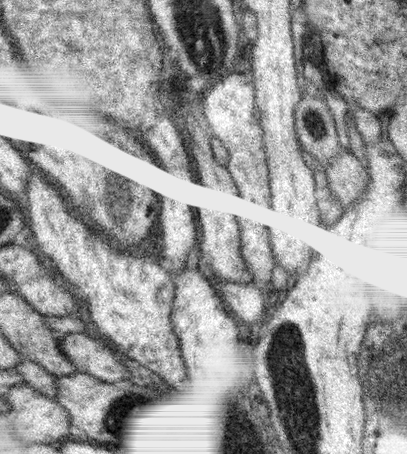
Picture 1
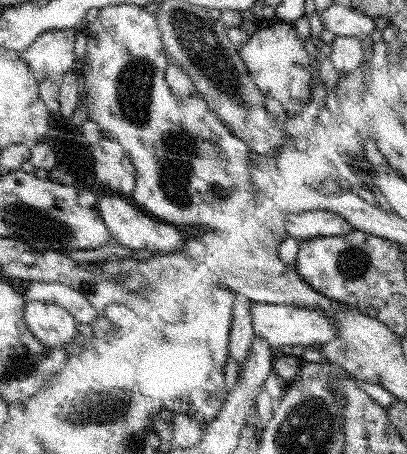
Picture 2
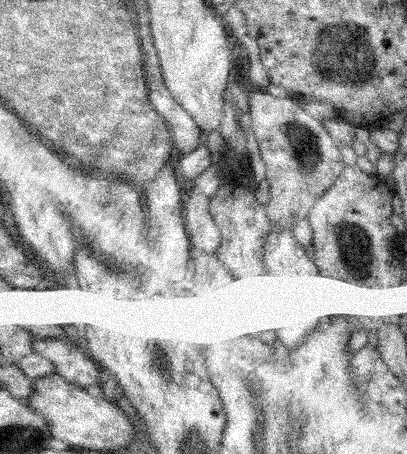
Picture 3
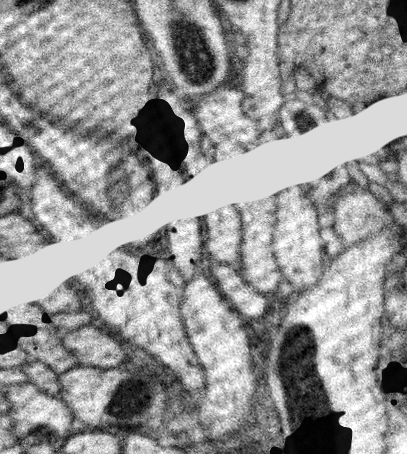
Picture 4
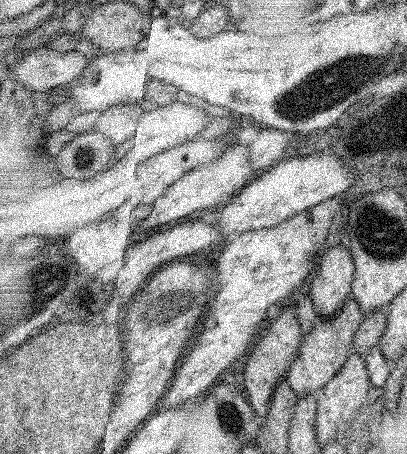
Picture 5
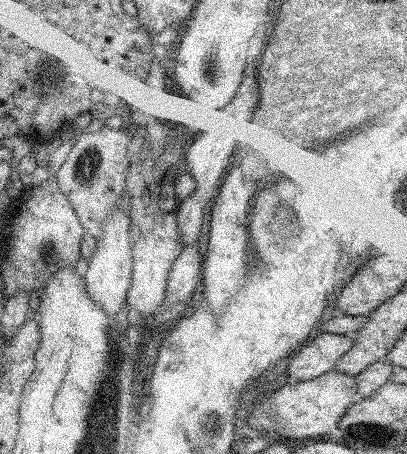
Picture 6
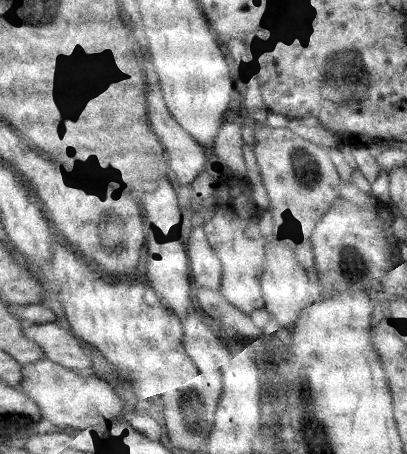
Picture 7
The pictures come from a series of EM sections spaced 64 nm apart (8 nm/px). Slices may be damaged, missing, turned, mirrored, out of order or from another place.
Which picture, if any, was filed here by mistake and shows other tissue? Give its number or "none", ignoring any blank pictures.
2

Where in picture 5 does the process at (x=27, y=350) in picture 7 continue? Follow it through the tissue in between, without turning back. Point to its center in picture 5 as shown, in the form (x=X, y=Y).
(x=323, y=350)

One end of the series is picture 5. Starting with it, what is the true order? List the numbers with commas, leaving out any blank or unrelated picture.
5, 1, 4, 6, 7, 3

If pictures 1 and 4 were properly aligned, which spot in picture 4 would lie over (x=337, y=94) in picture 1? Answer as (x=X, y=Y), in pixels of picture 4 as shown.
(x=328, y=87)

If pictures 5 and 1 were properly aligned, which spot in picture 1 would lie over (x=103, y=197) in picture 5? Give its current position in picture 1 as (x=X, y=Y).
(x=273, y=125)

